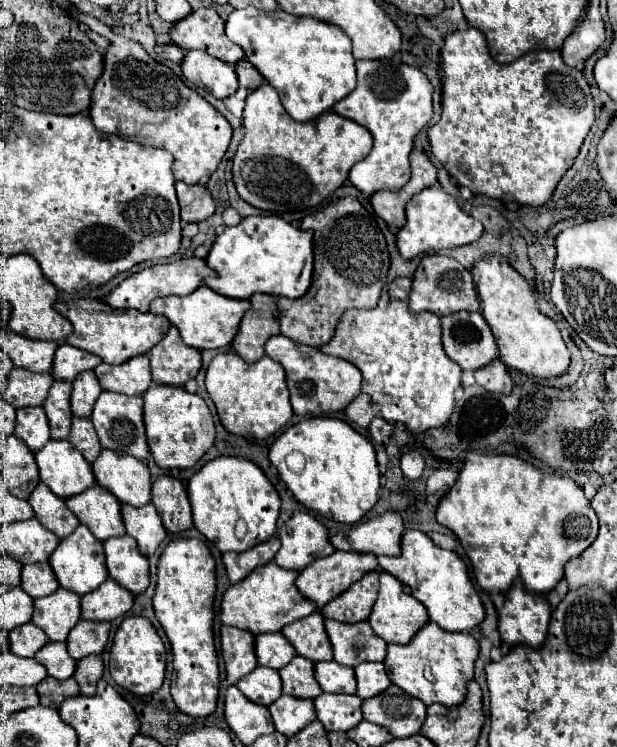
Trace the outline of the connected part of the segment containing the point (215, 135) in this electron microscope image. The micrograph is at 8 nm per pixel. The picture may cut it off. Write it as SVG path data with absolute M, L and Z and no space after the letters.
M73 7L71 15L87 23L91 31L107 37L111 47L105 53L105 71L93 87L89 117L97 131L115 133L129 141L167 149L173 157L173 175L187 185L207 181L231 143L229 121L197 91L187 87L169 67L155 61L139 43L115 35L111 27Z

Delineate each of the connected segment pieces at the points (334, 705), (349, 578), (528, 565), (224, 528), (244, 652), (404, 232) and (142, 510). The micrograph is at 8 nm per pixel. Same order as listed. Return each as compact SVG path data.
M321 693L313 703L325 731L349 731L363 721L361 699L357 695Z
M335 551L333 555L329 557L323 557L323 559L317 559L315 563L311 563L309 567L305 567L295 585L299 589L299 593L313 601L317 605L317 611L323 611L323 607L333 601L337 595L341 595L351 583L359 581L367 571L375 571L379 565L377 565L377 557L375 555L363 555L363 553L345 553L345 551Z
M479 453L467 455L455 485L439 503L437 521L457 535L473 565L473 575L479 587L489 593L505 593L517 579L531 593L545 595L553 591L553 587L563 579L565 563L579 557L595 541L599 529L591 503L571 477L545 475L513 455Z
M217 457L205 463L187 485L193 523L221 553L247 551L275 535L279 517L279 495L265 473L243 457Z
M225 625L221 627L221 655L225 661L229 685L237 685L241 677L257 667L253 641L255 637L249 631Z
M429 187L417 193L407 203L407 223L397 233L397 247L403 259L415 259L421 253L475 243L481 235L483 235L481 221L473 219L471 215L465 215L453 195L445 193L441 187Z
M147 503L143 507L131 507L131 505L121 505L121 517L127 527L127 535L131 535L137 545L141 555L149 557L155 553L159 543L167 537L167 531L161 523L161 517L157 515L153 503Z

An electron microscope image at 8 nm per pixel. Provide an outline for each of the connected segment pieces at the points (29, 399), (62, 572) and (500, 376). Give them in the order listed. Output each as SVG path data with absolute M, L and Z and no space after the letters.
M13 367L9 373L9 385L5 389L5 399L15 407L35 407L41 405L53 385L51 373L33 373L27 369Z
M79 525L77 531L61 539L53 555L49 557L49 563L55 571L55 577L61 587L75 591L77 595L85 595L89 591L95 591L105 579L107 579L107 567L105 567L105 553L103 553L103 543L95 539L95 535L85 527Z
M495 359L495 363L489 363L487 367L483 367L483 371L475 371L475 381L489 393L501 393L501 395L509 395L511 393L511 377L507 373L507 367Z

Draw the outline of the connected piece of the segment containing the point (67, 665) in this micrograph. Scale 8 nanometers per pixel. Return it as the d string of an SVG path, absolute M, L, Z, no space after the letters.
M49 641L43 649L37 651L35 661L39 661L47 669L47 675L51 675L51 677L55 677L59 681L73 677L75 661L69 657L65 643Z

